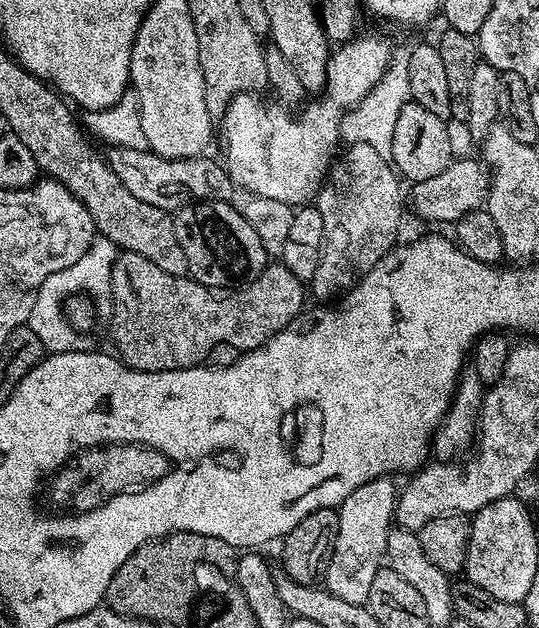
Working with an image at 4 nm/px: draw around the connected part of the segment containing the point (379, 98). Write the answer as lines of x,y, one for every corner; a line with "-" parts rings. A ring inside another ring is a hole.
394,47
391,52
389,68
375,82
375,86
363,97
354,108
341,118
341,140
346,145
366,144
371,146
379,158
392,161
391,138
395,138
395,121
399,119
399,110
403,110
405,104
410,103
411,82
407,74
407,65
411,63
411,47
403,48

